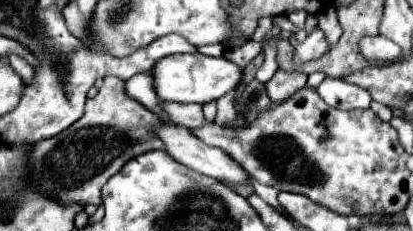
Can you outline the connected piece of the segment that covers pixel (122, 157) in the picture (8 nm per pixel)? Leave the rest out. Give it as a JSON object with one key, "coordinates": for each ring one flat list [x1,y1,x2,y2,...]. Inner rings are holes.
{"coordinates":[[107,76,99,94,87,100,85,114,75,124,61,134,35,144,35,150,31,152,35,186,61,202,99,206,103,184,117,174,125,162,151,150,163,150,163,142,151,134,155,126,159,126,159,118,123,92,123,80]]}

